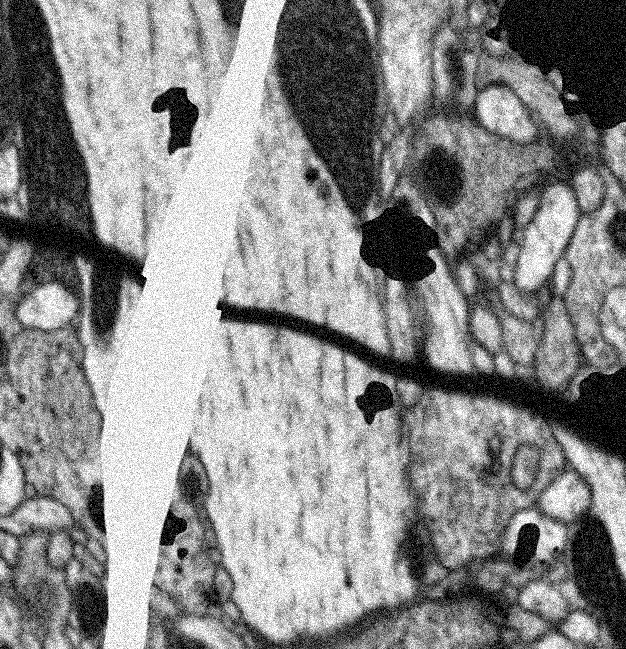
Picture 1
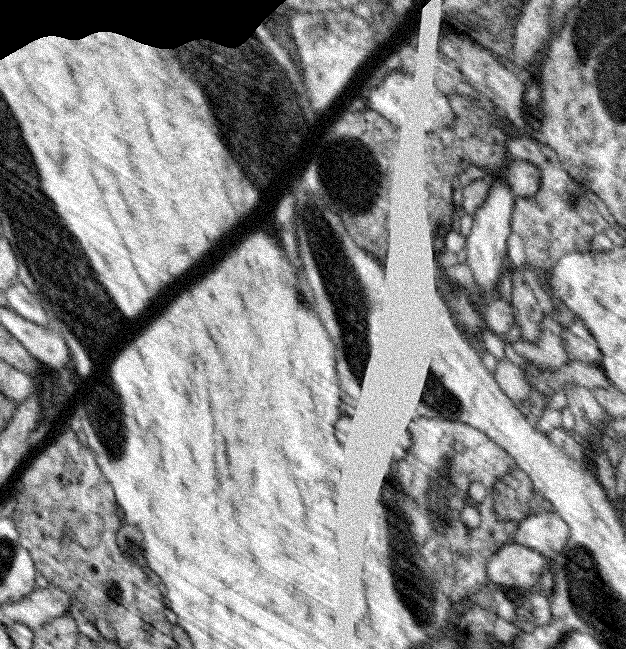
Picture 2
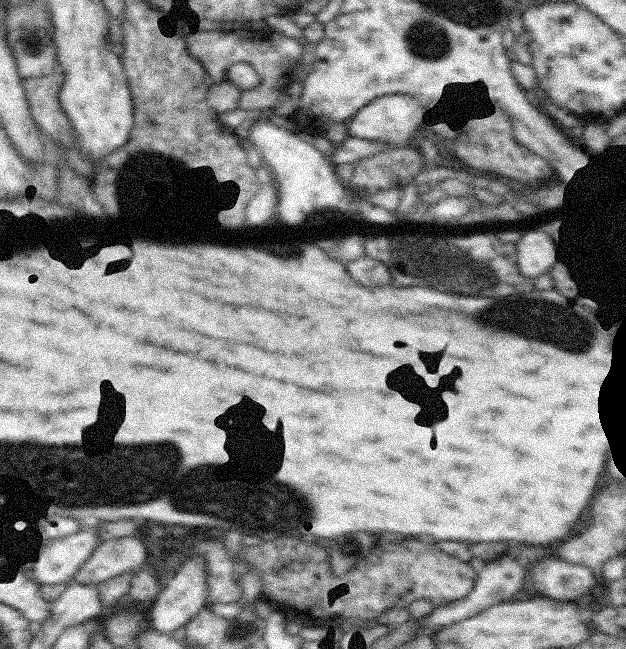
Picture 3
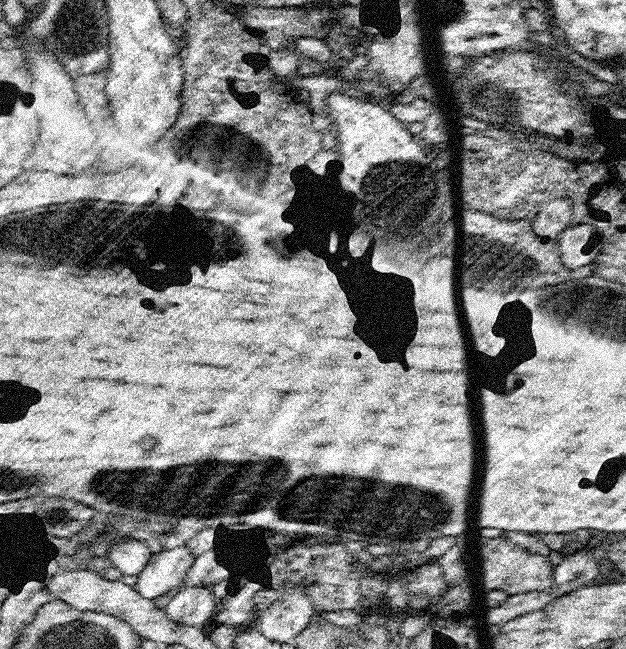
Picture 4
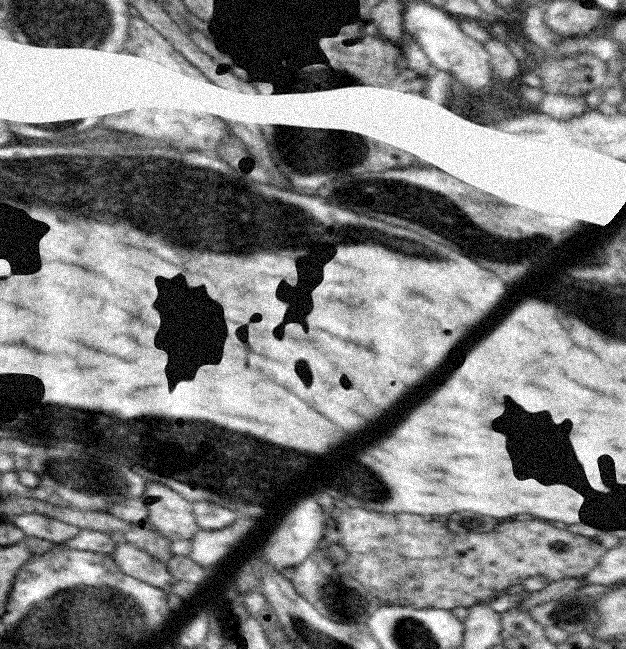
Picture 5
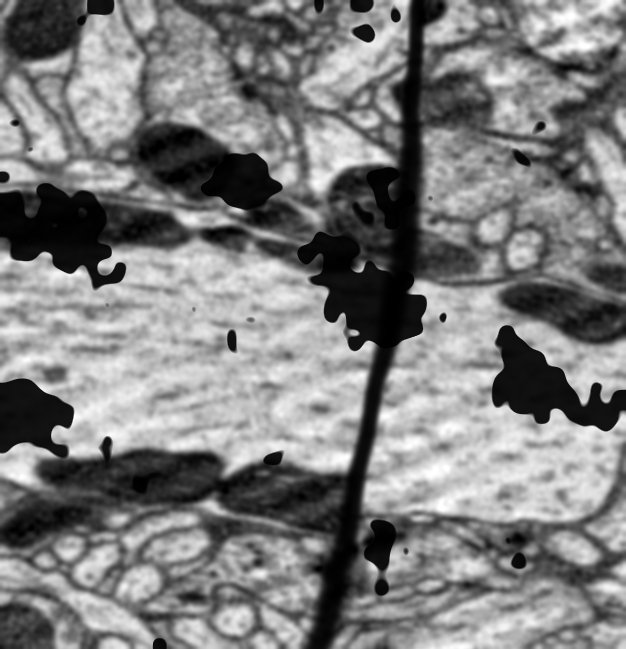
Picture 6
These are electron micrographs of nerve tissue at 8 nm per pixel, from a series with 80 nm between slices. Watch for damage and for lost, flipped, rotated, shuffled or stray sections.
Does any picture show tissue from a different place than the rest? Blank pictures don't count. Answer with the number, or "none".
none

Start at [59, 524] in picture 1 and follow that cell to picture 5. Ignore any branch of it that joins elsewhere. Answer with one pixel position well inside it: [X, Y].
[483, 629]

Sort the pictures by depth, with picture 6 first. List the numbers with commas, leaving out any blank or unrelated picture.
6, 4, 3, 5, 2, 1

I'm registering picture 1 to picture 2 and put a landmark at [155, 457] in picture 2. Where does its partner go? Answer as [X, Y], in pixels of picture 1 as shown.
[226, 384]

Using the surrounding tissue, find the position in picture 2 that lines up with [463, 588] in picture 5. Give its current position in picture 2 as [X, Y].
[63, 572]

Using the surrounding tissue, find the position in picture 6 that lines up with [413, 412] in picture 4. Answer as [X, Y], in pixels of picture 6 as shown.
[345, 408]

